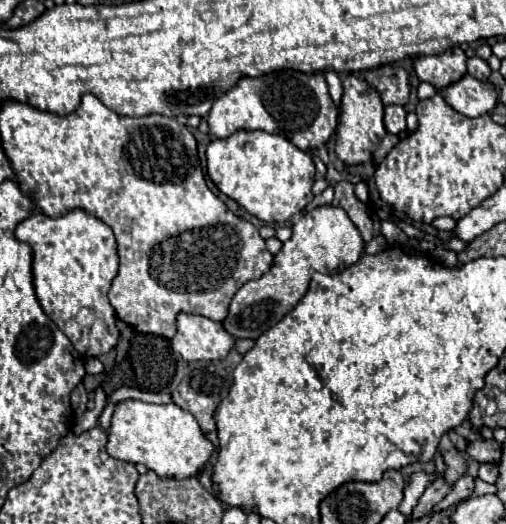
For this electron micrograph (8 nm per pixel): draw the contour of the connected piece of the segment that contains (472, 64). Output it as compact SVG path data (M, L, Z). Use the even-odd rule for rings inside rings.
M474 56L474 58L468 60L468 74L474 76L474 78L478 78L478 80L484 80L486 82L488 76L490 76L490 66L488 66L486 60Z

